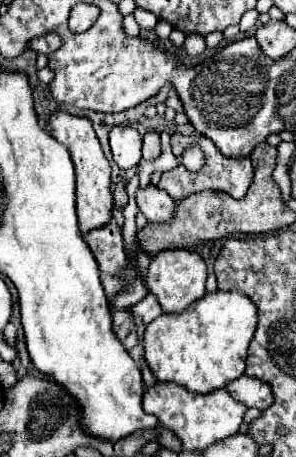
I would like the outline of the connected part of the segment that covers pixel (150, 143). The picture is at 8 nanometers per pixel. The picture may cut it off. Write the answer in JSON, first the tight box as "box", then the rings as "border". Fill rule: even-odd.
{"box":[143,131,161,161],"border":[[[149,131],[145,137],[143,137],[143,159],[147,161],[153,161],[161,155],[161,141],[159,141],[159,133],[155,131]]]}

